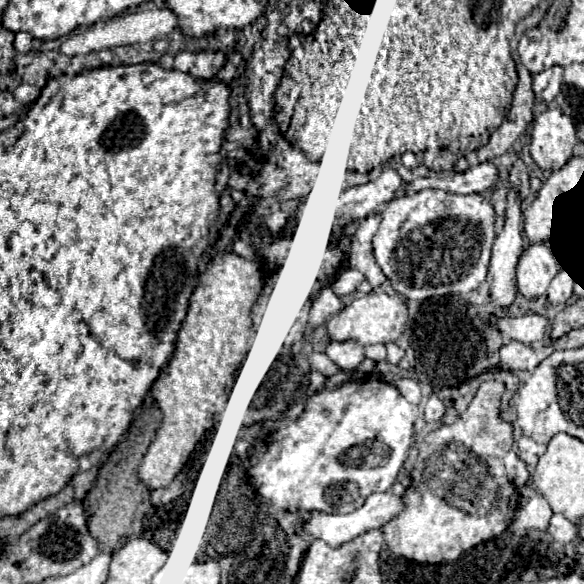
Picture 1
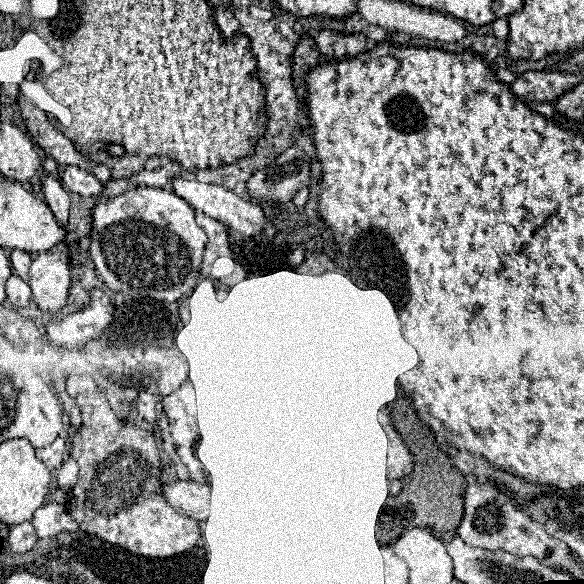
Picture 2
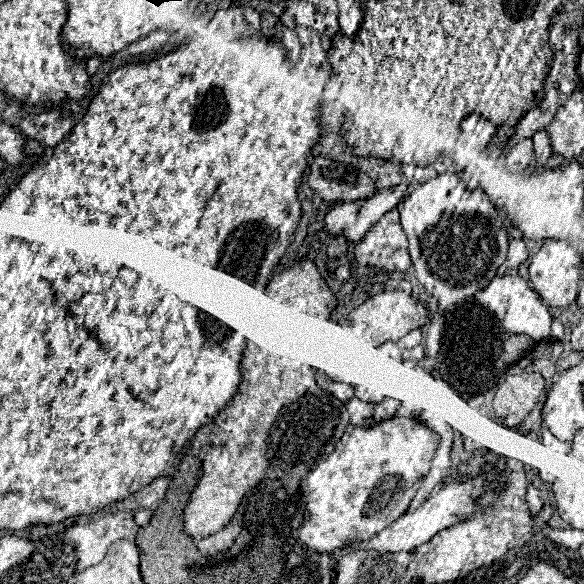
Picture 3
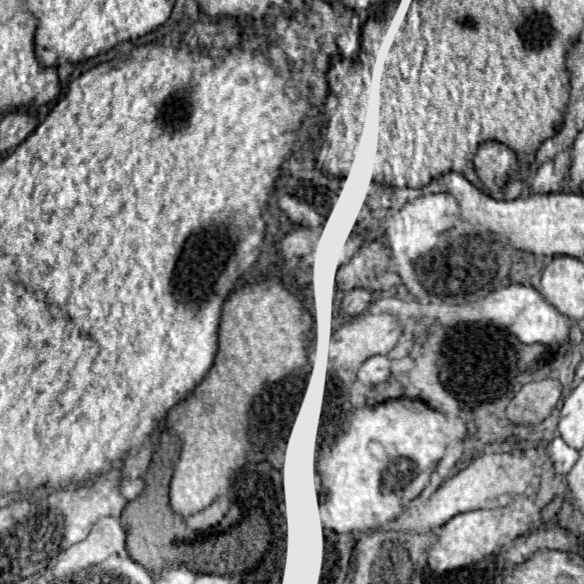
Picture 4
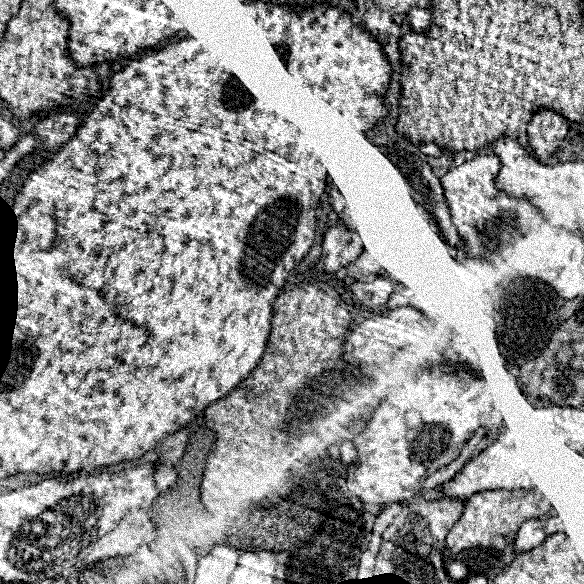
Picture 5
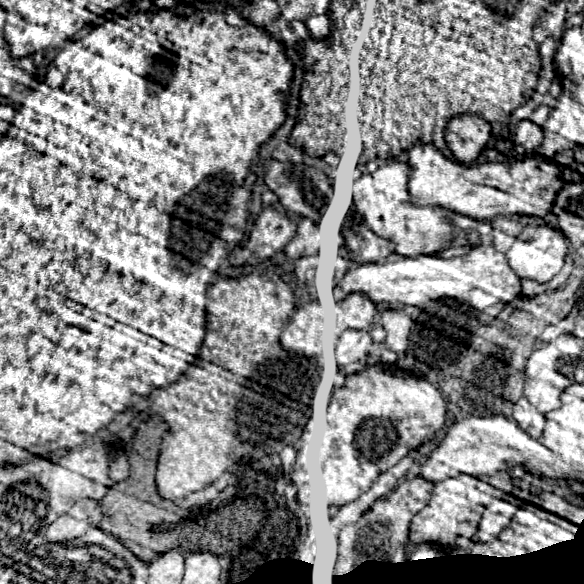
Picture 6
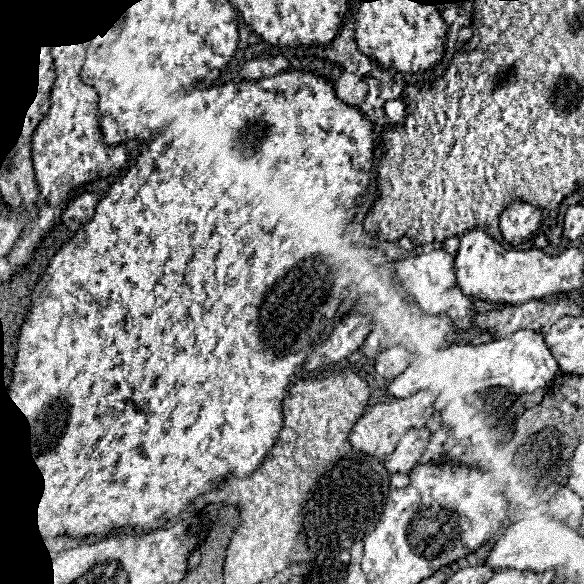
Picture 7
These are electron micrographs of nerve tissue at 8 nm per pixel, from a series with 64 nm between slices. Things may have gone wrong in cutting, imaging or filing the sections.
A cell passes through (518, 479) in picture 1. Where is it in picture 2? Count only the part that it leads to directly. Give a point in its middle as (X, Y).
(67, 477)

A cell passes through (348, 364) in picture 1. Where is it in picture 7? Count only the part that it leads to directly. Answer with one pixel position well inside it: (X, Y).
(406, 458)

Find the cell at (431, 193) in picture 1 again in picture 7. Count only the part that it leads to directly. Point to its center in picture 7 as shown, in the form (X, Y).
(431, 277)

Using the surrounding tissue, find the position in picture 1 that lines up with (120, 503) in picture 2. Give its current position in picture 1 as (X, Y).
(464, 504)

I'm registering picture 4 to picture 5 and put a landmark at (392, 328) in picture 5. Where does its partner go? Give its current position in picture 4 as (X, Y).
(364, 339)

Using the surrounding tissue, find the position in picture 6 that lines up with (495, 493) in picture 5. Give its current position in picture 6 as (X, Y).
(454, 482)

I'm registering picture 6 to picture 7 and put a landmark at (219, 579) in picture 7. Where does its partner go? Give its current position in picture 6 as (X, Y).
(151, 492)

